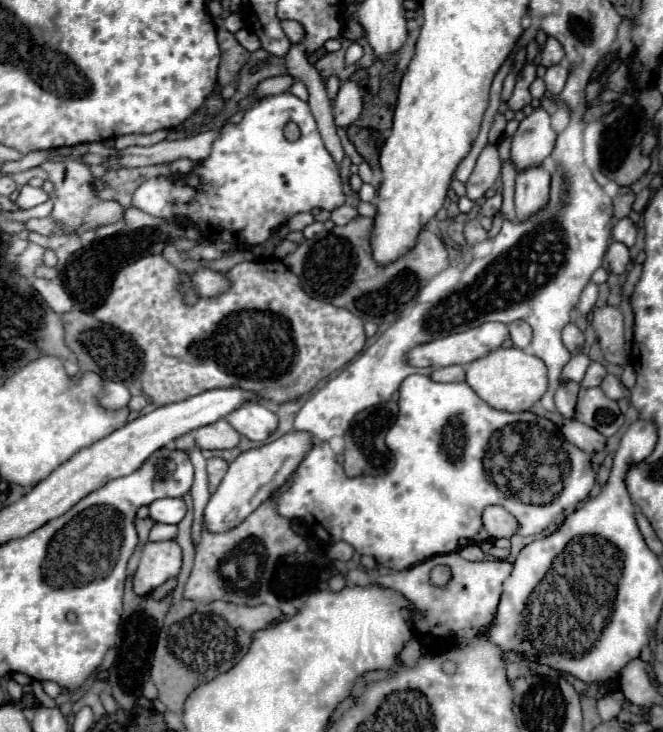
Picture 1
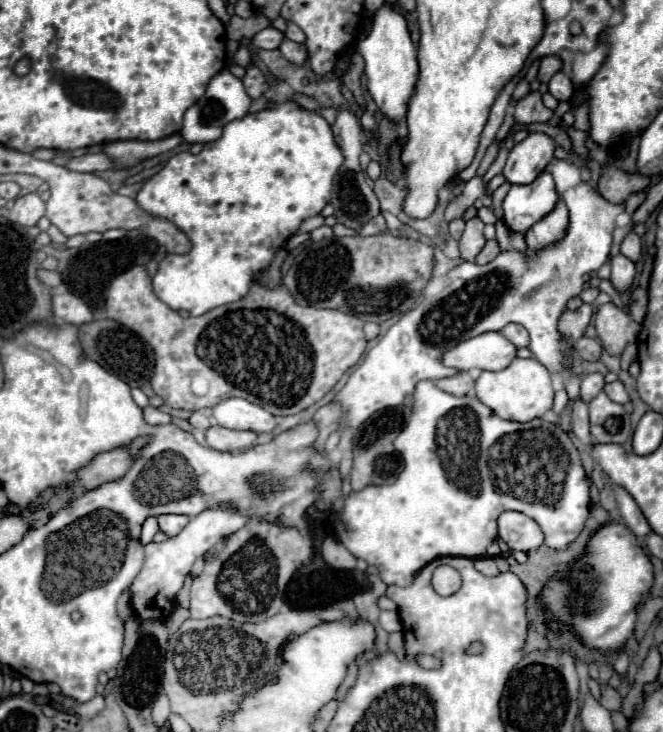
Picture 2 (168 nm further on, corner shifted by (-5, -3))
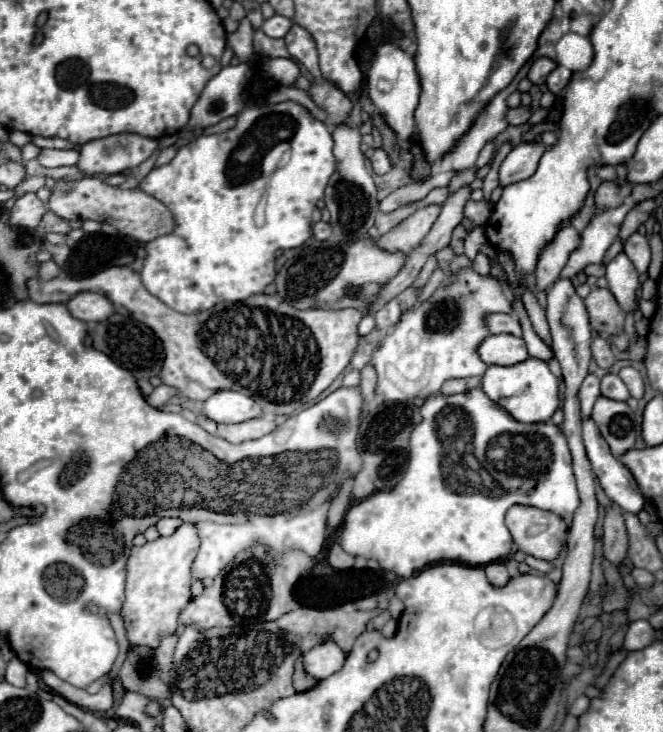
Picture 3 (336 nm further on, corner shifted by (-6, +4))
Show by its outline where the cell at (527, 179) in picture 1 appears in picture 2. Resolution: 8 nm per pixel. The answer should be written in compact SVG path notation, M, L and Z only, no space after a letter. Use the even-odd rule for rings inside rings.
M559 197L555 209L551 213L547 213L541 221L537 221L527 233L527 247L535 249L537 247L545 247L545 243L553 243L553 239L557 239L557 235L561 235L561 231L565 231L565 223L567 223L567 207L563 203L563 199Z

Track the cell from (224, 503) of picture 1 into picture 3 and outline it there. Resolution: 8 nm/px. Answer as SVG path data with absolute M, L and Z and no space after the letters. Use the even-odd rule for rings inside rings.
M182 524L172 536L146 542L126 562L126 600L124 600L124 630L130 646L158 648L164 636L178 628L178 616L190 596L190 564L198 552L198 532L192 524Z

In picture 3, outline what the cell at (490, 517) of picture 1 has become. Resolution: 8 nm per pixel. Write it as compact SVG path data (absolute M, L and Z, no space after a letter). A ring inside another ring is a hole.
M512 506L506 514L506 524L518 548L534 558L554 560L566 544L568 524L554 512Z

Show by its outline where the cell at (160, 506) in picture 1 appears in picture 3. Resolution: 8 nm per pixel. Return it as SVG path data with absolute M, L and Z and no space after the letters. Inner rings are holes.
M162 518L162 520L156 524L156 528L158 528L160 536L170 536L180 524L182 524L180 518Z

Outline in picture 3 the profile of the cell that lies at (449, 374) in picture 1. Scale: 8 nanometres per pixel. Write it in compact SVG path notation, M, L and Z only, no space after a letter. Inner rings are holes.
M466 378L466 380L448 380L444 386L442 386L442 392L446 396L452 396L452 394L460 394L460 392L468 392L472 388L480 386L480 380L478 378Z

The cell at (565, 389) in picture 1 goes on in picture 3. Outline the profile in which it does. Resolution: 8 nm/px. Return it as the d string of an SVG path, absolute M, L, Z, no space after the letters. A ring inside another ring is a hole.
M584 420L584 446L588 460L592 464L592 470L606 492L606 496L618 504L624 512L638 514L644 506L644 496L640 494L640 488L630 478L632 472L612 456L610 448L606 448L606 440L602 440L602 434L598 432L598 426L594 420Z

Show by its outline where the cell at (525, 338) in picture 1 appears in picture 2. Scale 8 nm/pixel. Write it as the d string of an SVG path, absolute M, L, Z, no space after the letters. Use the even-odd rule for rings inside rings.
M511 323L511 325L505 327L501 333L503 333L515 347L529 347L529 333L525 331L525 327Z

